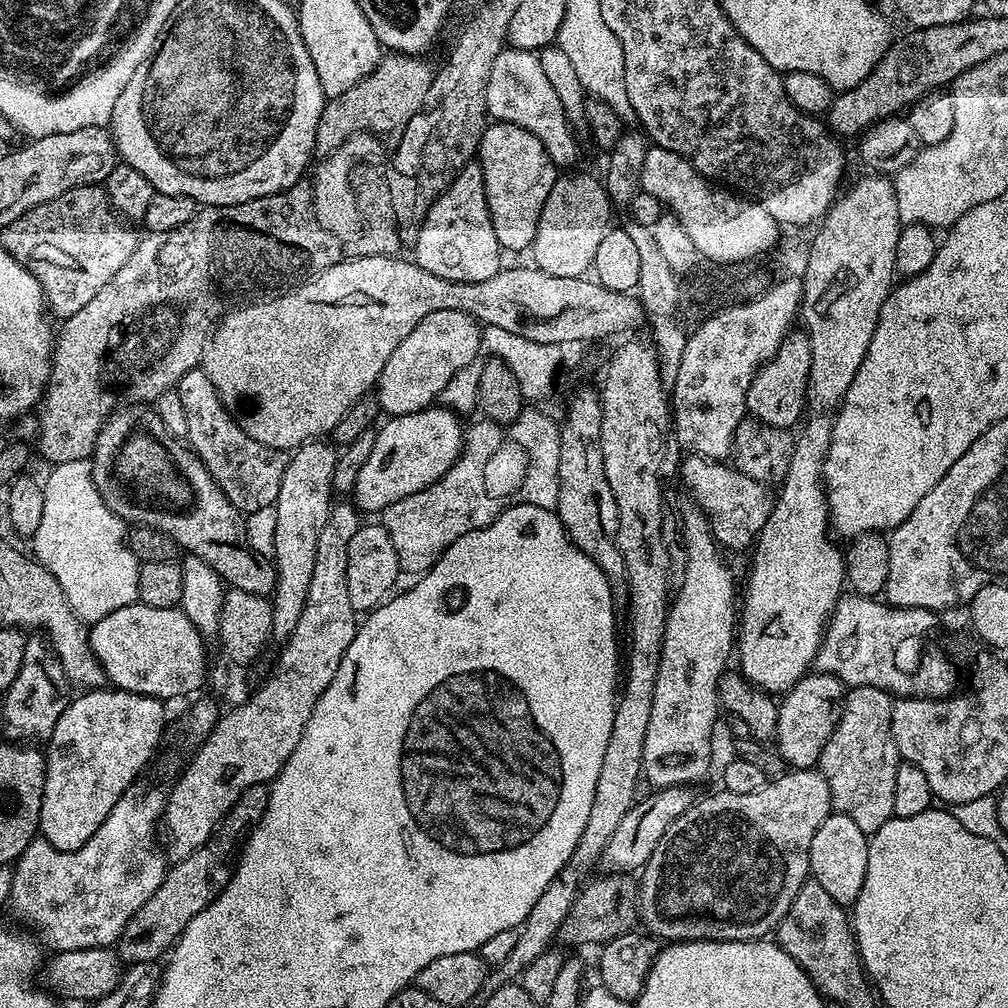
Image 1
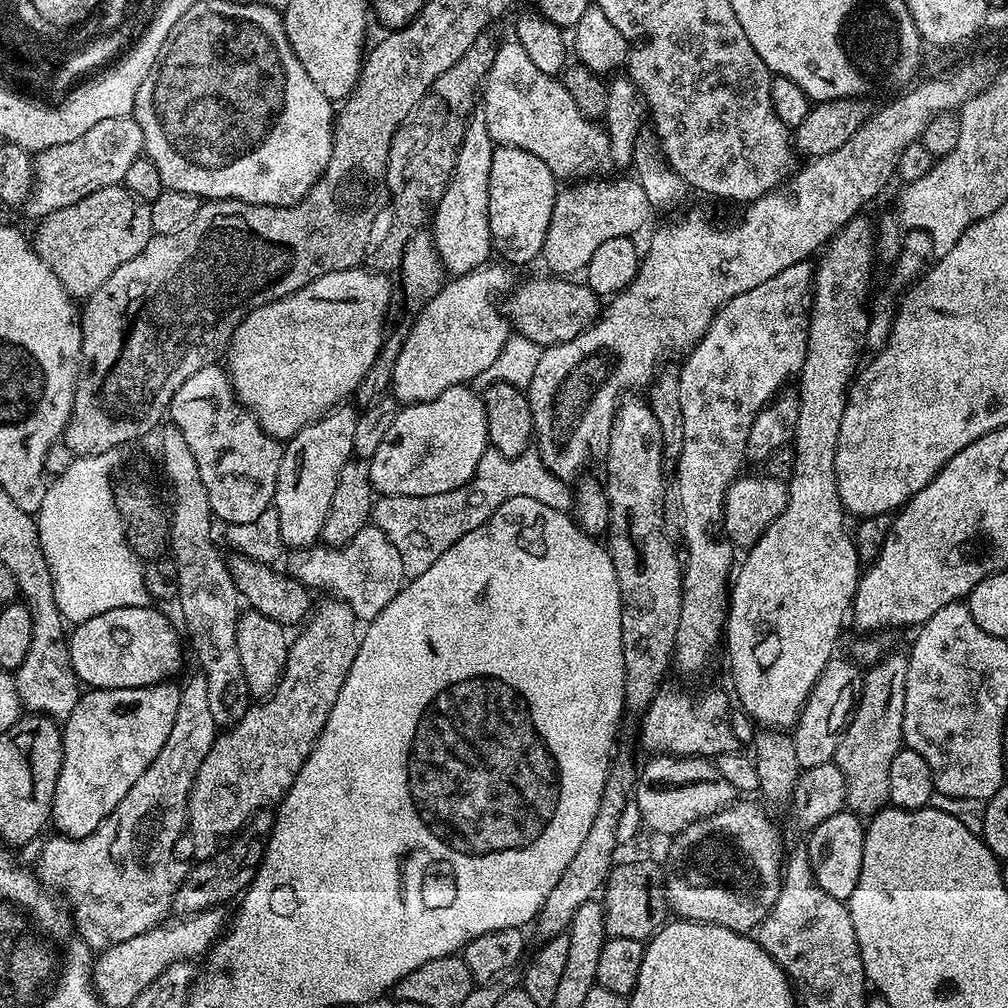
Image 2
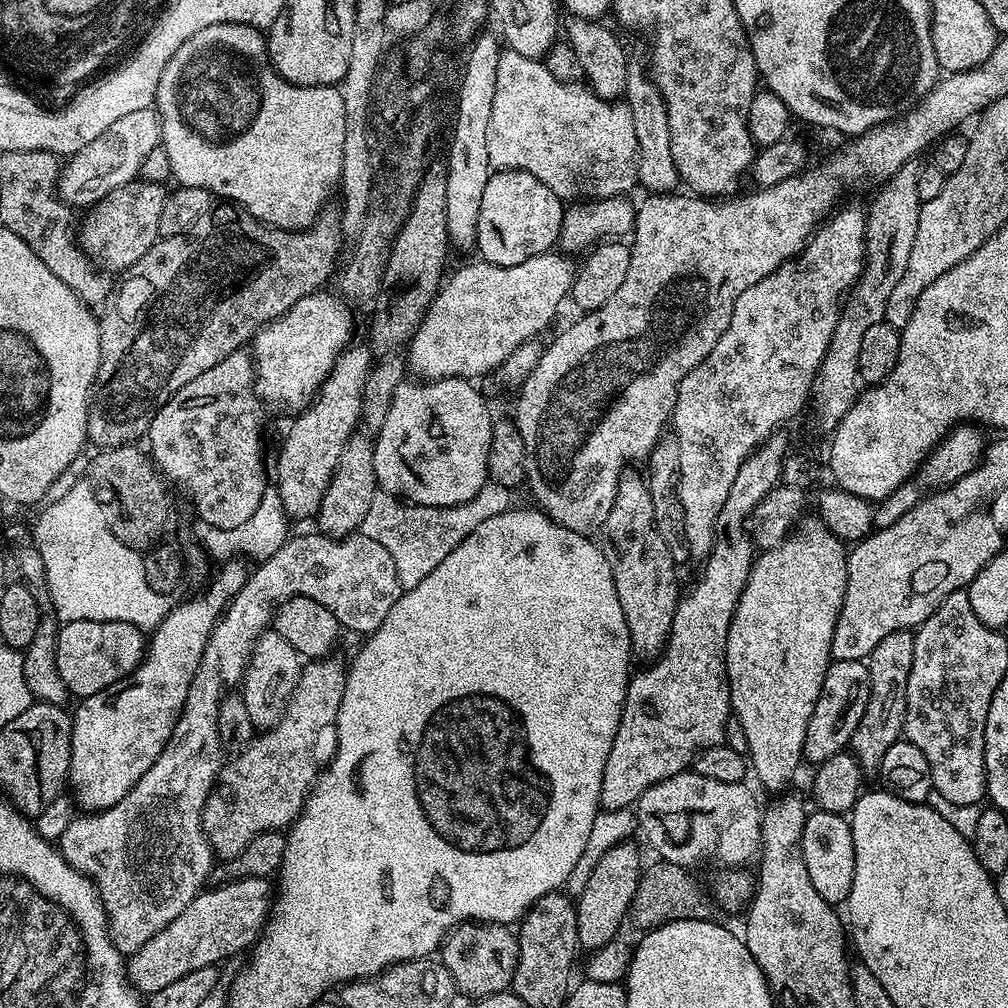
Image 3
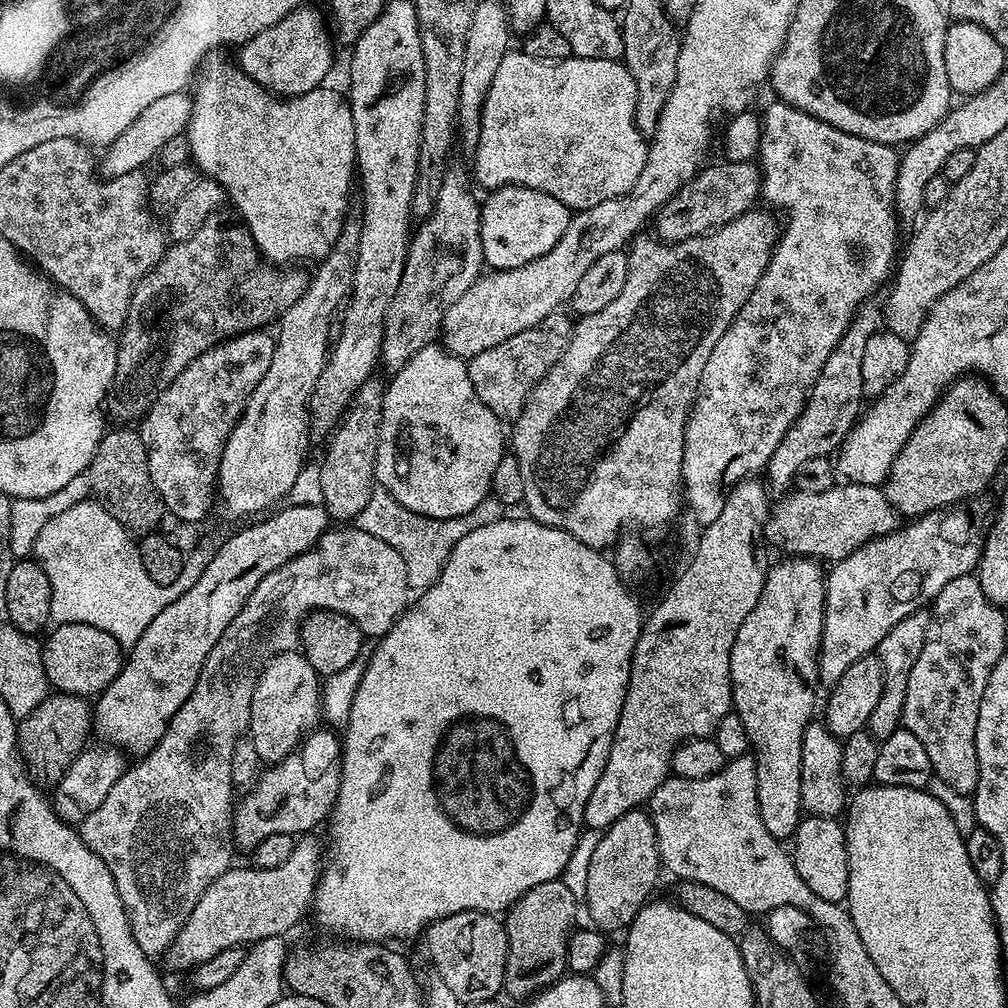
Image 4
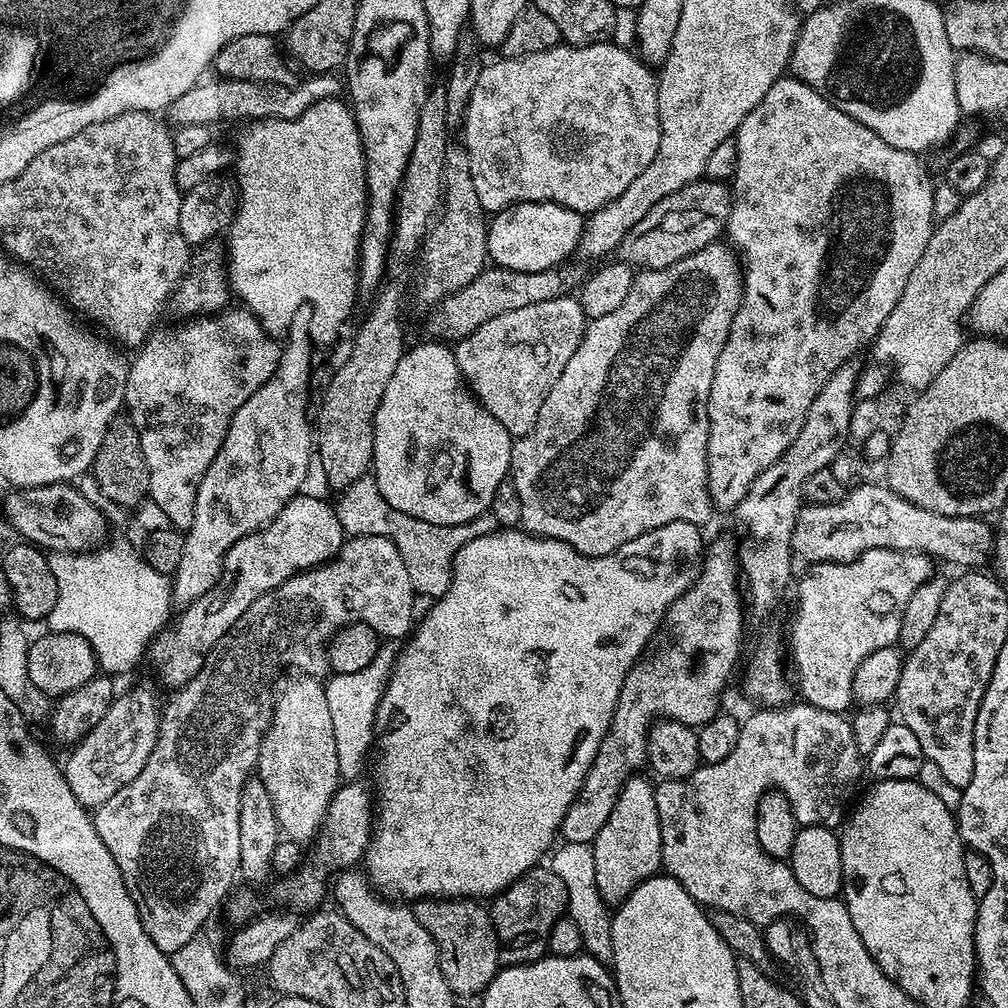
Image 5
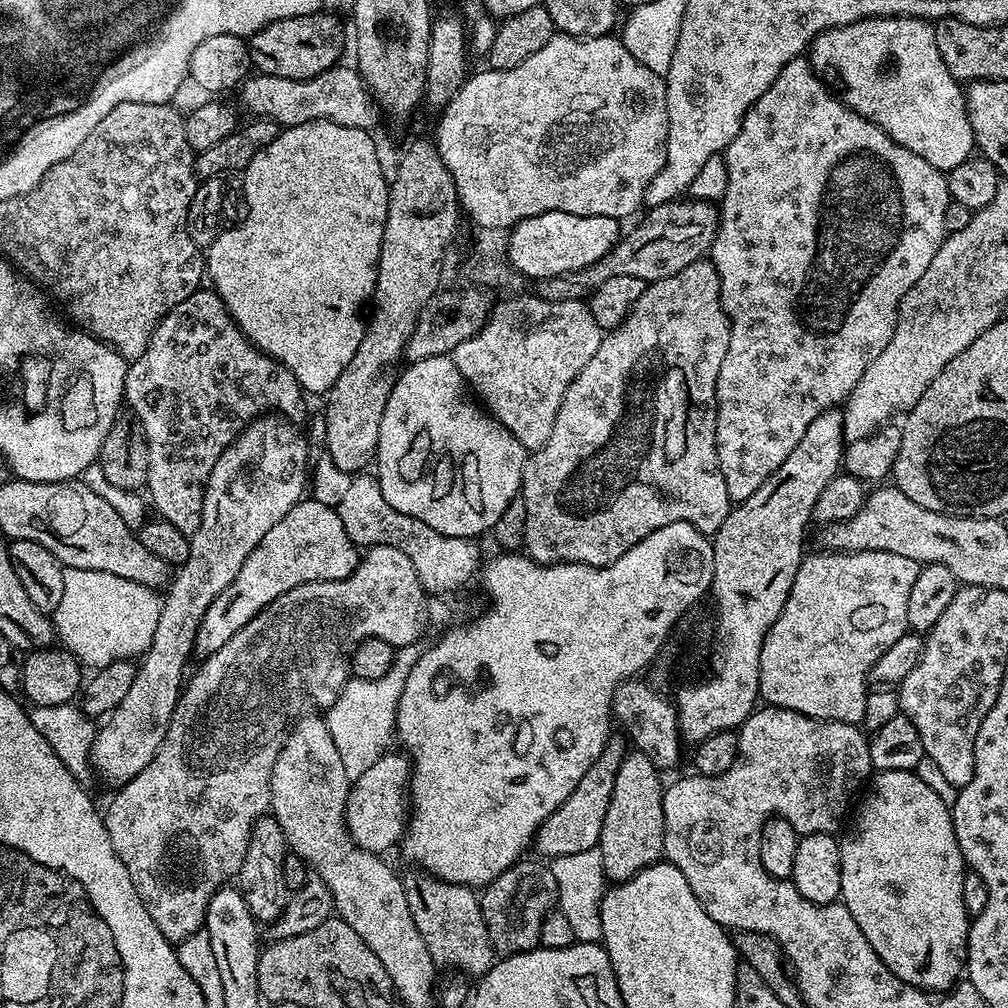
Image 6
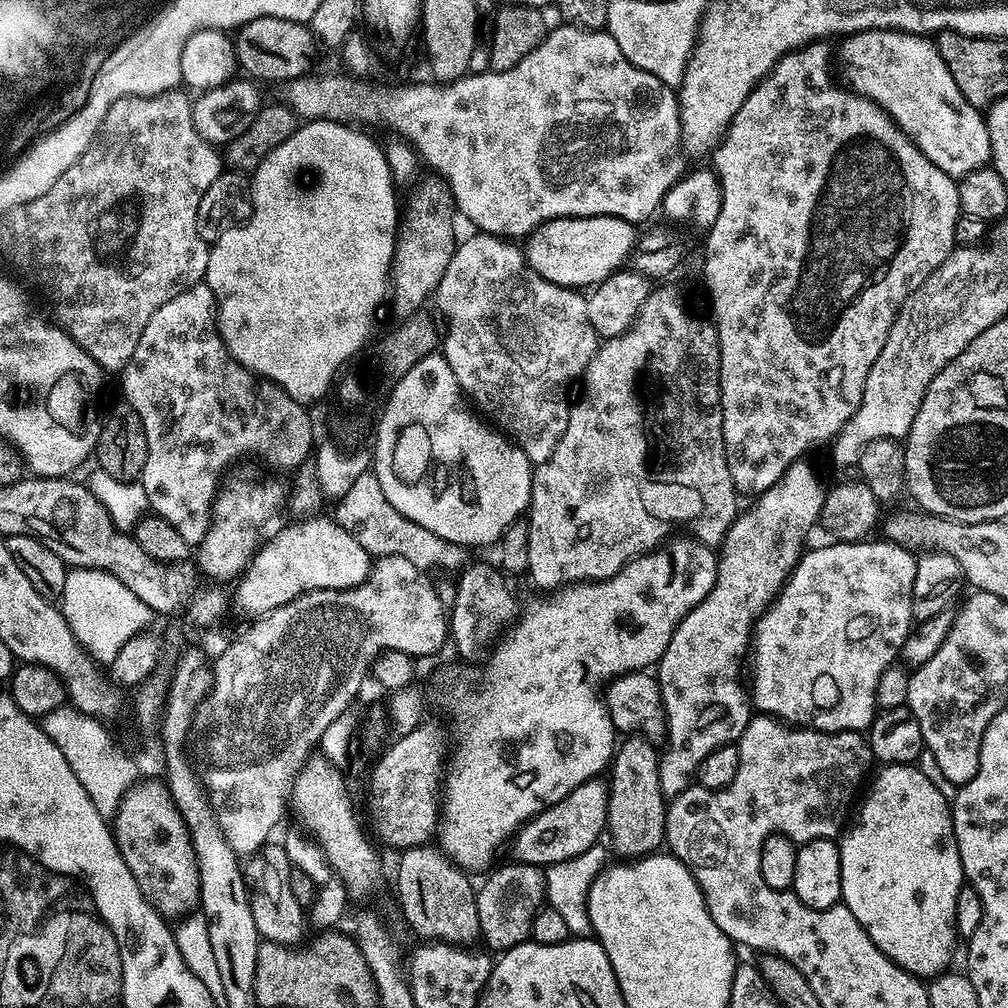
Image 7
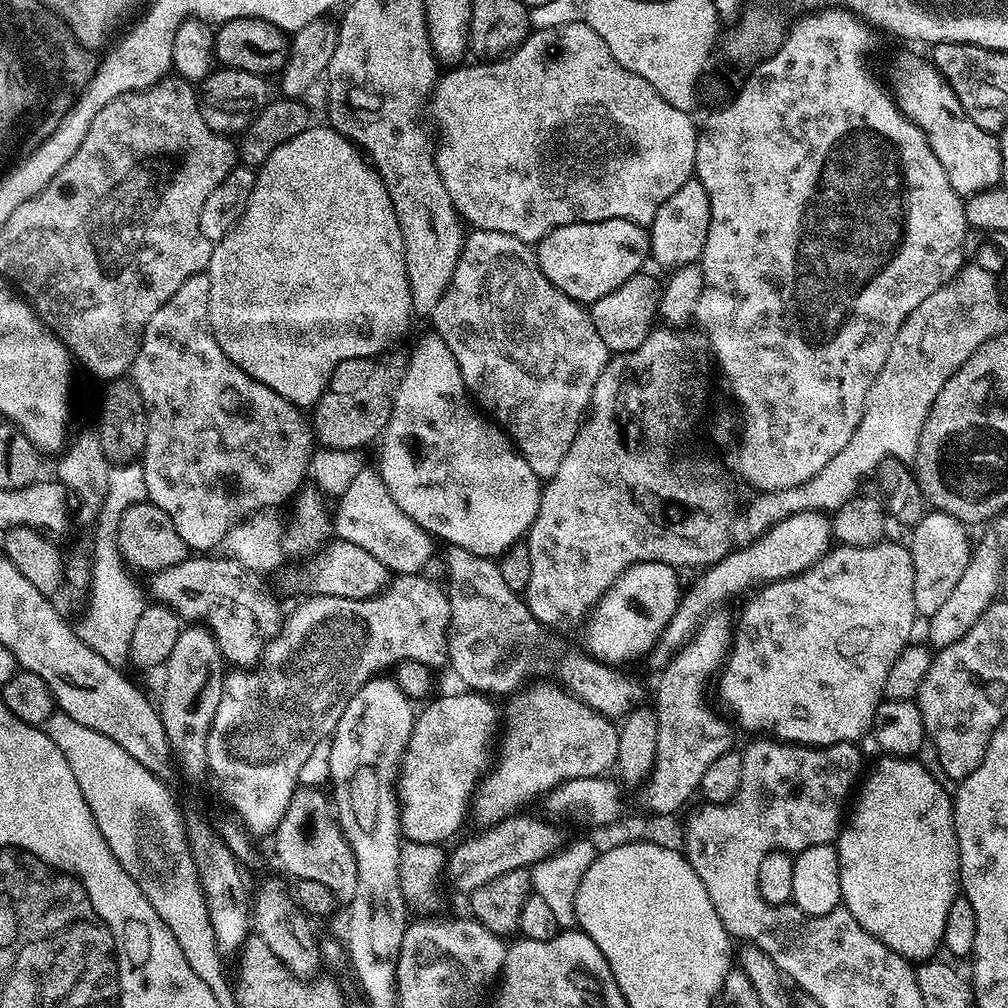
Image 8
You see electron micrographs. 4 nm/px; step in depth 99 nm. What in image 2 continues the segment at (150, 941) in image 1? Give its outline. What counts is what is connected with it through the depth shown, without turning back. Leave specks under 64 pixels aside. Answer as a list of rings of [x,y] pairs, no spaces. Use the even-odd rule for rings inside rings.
[[[261,808],[215,856],[205,860],[196,860],[193,868],[191,865],[185,871],[182,886],[178,886],[176,897],[172,899],[172,908],[180,911],[177,913],[181,917],[190,918],[194,914],[211,908],[228,906],[232,899],[233,903],[243,893],[256,877],[256,870],[264,857],[264,851],[272,833],[273,815],[272,808]]]

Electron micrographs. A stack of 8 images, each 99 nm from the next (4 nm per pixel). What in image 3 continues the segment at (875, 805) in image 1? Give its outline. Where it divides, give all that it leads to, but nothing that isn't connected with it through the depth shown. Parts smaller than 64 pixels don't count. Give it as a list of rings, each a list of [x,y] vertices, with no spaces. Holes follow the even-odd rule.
[[[905,630],[886,634],[878,646],[866,657],[870,674],[870,698],[866,702],[866,714],[862,714],[862,722],[858,722],[858,730],[854,730],[850,751],[856,757],[865,773],[879,773],[882,758],[886,750],[894,746],[896,740],[904,734],[906,718],[906,682],[910,678],[910,666],[914,666],[914,635]]]

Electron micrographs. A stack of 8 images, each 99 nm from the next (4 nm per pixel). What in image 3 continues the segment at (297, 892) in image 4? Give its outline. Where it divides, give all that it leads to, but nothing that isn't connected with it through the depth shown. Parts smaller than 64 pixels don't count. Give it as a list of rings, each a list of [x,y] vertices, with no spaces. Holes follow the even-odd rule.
[[[246,878],[229,880],[227,884],[218,884],[201,890],[190,902],[190,906],[186,906],[186,910],[182,910],[182,914],[178,914],[178,918],[174,918],[170,926],[166,926],[166,930],[154,934],[154,938],[150,938],[150,942],[146,942],[142,950],[127,957],[126,971],[132,987],[141,994],[151,994],[165,989],[170,982],[175,982],[178,978],[185,978],[191,971],[219,965],[219,960],[224,960],[227,956],[236,956],[239,952],[247,953],[259,940],[265,924],[268,923],[274,899],[274,888],[270,885],[268,880]]]

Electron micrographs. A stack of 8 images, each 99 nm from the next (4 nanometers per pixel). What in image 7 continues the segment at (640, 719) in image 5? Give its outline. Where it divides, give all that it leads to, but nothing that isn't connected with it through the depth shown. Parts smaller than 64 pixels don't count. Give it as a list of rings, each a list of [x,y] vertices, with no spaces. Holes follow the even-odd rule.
[[[596,778],[587,780],[582,786],[570,790],[570,794],[566,794],[566,798],[562,798],[562,802],[552,804],[532,819],[525,820],[523,824],[516,828],[514,835],[511,837],[511,859],[522,864],[547,866],[558,862],[566,862],[590,848],[597,847],[599,840],[596,839],[599,838],[600,832],[602,836],[608,822],[608,790],[603,783],[599,784],[600,782]]]

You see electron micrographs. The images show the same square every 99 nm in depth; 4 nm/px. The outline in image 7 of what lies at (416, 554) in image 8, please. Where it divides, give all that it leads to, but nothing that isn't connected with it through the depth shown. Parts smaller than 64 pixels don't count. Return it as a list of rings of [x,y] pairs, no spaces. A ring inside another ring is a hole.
[[[369,470],[360,474],[350,490],[335,501],[334,506],[336,523],[342,526],[342,530],[349,532],[373,558],[406,558],[406,562],[414,562],[414,566],[425,570],[433,570],[432,568],[436,567],[456,570],[465,559],[463,556],[466,552],[461,545],[446,542],[438,538],[438,534],[430,534],[426,526],[418,526],[418,522],[410,522],[410,518],[398,514],[398,510],[394,510],[390,502],[386,502],[386,494],[382,494],[382,486],[378,486],[375,471]]]

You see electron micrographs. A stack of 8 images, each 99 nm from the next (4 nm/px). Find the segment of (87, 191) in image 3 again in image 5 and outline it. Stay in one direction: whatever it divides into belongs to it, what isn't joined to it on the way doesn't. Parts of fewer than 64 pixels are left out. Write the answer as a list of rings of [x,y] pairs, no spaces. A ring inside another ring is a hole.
[[[312,74],[308,80],[297,79],[290,84],[269,84],[263,80],[230,80],[227,78],[217,79],[217,84],[204,84],[197,82],[186,94],[167,108],[166,116],[173,125],[181,124],[207,124],[215,125],[215,120],[244,120],[240,122],[251,122],[254,120],[293,120],[314,102],[330,100],[341,95],[342,80],[336,74]]]

